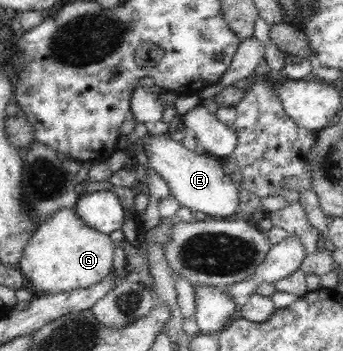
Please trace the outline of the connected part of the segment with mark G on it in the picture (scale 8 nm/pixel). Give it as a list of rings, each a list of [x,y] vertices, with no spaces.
[[[67,207],[55,211],[35,230],[18,267],[34,294],[58,293],[72,289],[86,289],[102,281],[112,271],[116,236],[92,229],[78,217],[78,210]]]

